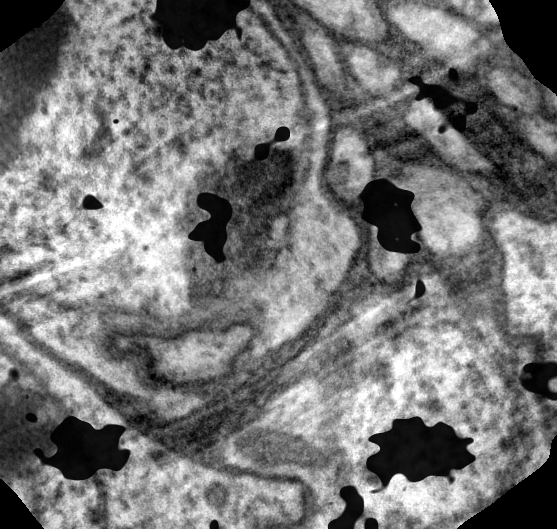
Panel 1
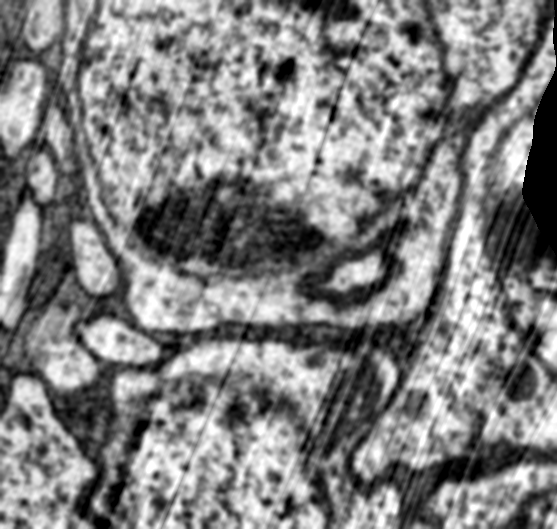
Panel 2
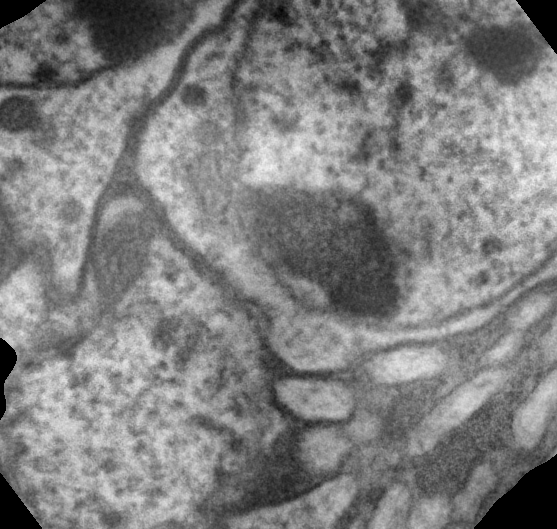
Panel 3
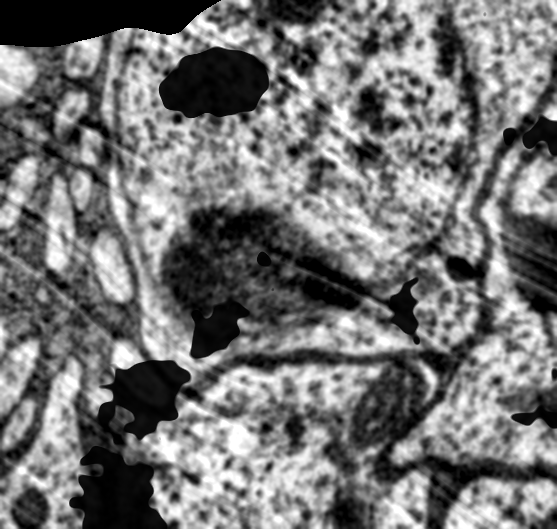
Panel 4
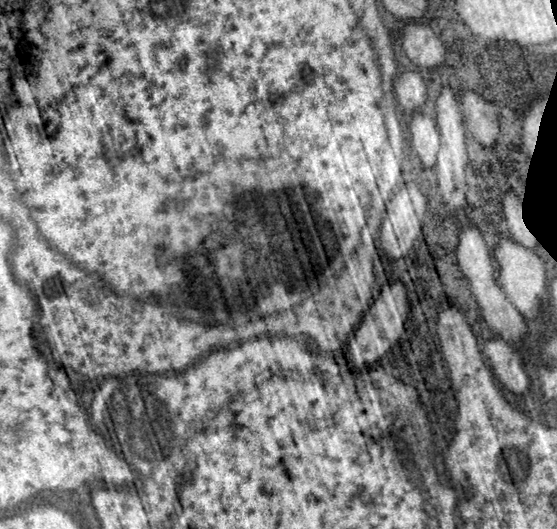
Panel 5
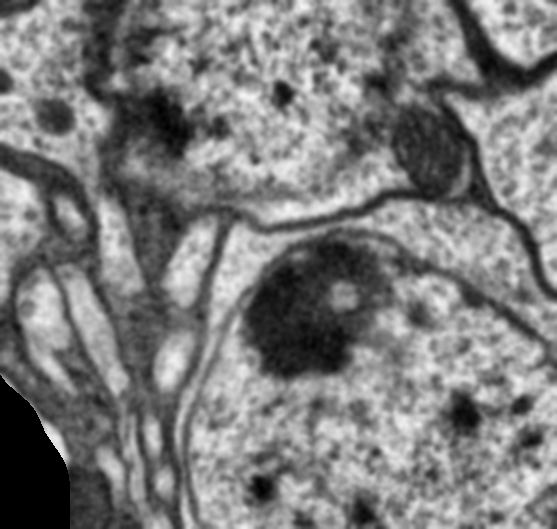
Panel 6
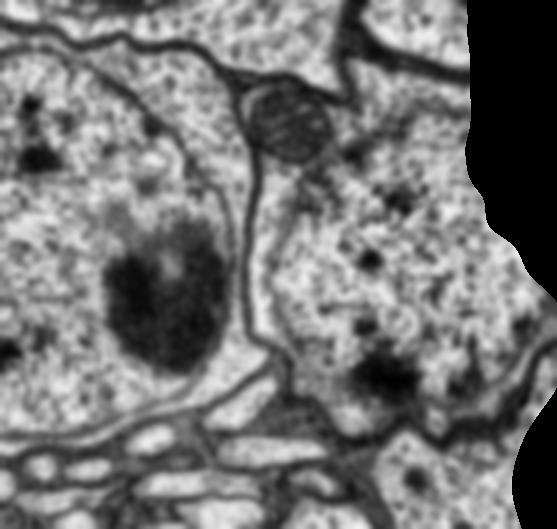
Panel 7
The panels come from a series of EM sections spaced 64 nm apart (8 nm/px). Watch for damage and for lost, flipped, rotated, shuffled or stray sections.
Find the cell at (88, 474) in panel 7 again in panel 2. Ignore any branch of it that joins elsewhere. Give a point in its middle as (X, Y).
(40, 176)

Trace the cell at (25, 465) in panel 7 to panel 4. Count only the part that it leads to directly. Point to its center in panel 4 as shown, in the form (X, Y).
(91, 139)

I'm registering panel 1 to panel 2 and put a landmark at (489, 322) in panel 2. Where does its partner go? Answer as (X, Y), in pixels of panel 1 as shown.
(118, 477)

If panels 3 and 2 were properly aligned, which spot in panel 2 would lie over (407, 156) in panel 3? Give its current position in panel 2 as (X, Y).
(237, 110)

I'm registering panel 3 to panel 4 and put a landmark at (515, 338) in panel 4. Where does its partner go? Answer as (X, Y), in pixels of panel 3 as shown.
(105, 108)

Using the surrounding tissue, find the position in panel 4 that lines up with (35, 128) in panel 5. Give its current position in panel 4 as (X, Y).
(445, 114)

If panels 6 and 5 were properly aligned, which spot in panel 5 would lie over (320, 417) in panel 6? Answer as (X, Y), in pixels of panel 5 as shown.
(256, 146)

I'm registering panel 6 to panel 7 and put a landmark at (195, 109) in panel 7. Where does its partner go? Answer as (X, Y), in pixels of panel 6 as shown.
(470, 246)

